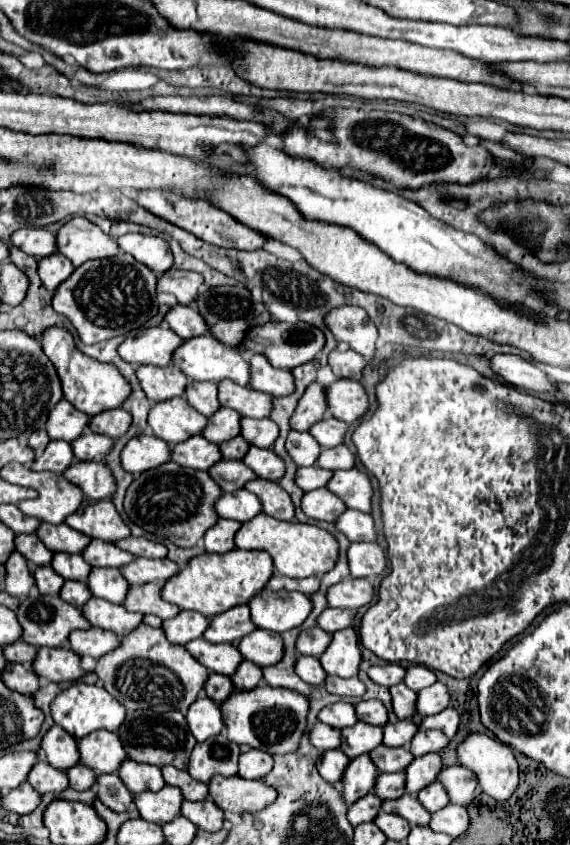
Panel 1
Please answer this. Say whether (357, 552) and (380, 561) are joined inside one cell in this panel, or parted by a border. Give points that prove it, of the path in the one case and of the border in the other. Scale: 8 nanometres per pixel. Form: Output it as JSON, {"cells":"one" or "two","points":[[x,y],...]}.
{"cells":"one","points":[[371,548]]}

